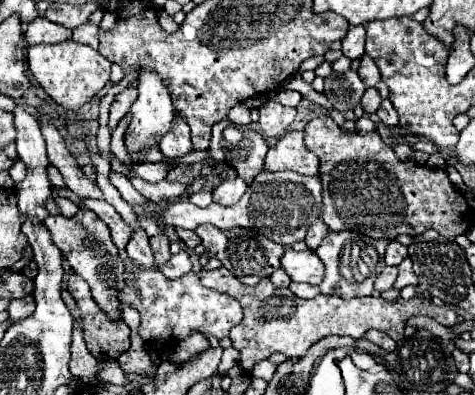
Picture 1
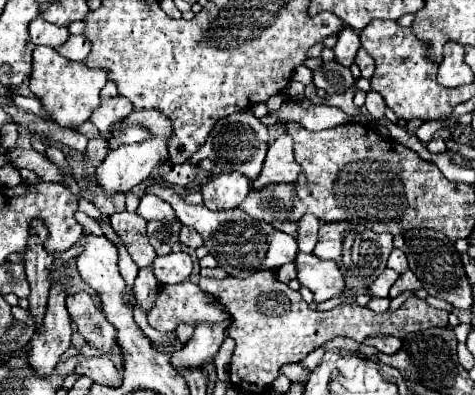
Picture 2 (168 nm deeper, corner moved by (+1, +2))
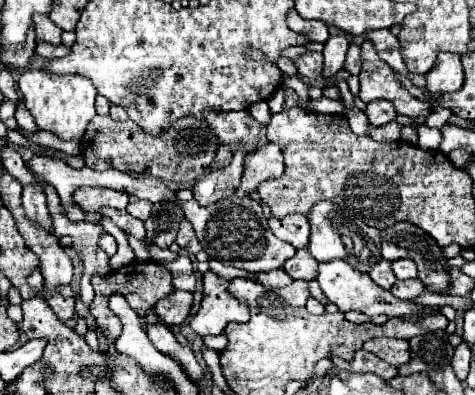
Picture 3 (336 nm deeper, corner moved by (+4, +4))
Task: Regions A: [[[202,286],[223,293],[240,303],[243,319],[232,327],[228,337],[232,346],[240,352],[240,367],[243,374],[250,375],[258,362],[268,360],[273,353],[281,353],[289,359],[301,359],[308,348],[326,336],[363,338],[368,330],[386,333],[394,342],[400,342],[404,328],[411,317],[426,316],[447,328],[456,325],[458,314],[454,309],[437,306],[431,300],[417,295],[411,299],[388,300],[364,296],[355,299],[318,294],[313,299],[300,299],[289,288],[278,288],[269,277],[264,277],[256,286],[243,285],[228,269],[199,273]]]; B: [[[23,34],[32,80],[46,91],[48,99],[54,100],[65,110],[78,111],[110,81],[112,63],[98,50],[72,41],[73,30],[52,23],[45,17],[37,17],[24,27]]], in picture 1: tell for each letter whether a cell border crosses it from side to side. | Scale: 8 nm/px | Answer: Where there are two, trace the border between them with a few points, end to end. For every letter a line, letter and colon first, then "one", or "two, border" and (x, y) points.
A: one
B: two, border (70, 39), (62, 43), (36, 43), (27, 46)

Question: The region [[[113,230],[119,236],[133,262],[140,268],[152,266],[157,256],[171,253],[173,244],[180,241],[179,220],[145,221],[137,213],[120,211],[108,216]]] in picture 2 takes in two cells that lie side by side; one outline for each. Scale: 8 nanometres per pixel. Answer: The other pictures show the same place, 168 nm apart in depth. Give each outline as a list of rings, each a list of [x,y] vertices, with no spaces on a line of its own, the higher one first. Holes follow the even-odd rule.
[[[120,211],[108,216],[108,222],[111,222],[113,230],[119,236],[124,248],[127,249],[133,262],[140,268],[152,266],[153,260],[157,258],[157,253],[153,249],[146,233],[148,221],[137,213],[128,213]]]
[[[153,220],[147,223],[147,237],[158,256],[171,253],[173,244],[180,241],[181,226],[179,220]]]

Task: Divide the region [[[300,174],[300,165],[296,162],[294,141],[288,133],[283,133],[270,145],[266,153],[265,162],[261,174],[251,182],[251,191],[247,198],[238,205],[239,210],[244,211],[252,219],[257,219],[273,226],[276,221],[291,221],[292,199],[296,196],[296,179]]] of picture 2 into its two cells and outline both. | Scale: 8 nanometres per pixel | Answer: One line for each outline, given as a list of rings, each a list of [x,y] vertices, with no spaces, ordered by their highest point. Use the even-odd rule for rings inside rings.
[[[285,132],[270,145],[261,174],[251,182],[251,188],[259,190],[271,183],[296,182],[299,174],[300,165],[295,159],[294,141]]]
[[[296,182],[271,183],[262,189],[251,189],[238,205],[252,219],[273,226],[276,221],[291,221],[292,199],[296,196]]]

